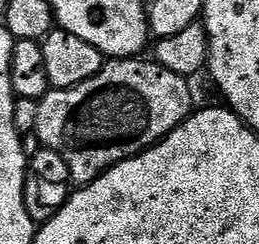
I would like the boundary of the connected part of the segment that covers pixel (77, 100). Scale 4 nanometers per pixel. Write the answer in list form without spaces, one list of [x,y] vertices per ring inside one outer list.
[[[152,59],[110,60],[87,83],[79,83],[70,89],[50,89],[39,102],[39,119],[35,130],[44,148],[57,152],[70,169],[74,186],[89,185],[113,165],[123,163],[139,155],[152,145],[160,143],[171,131],[175,131],[194,112],[190,82],[184,77],[167,71]]]

